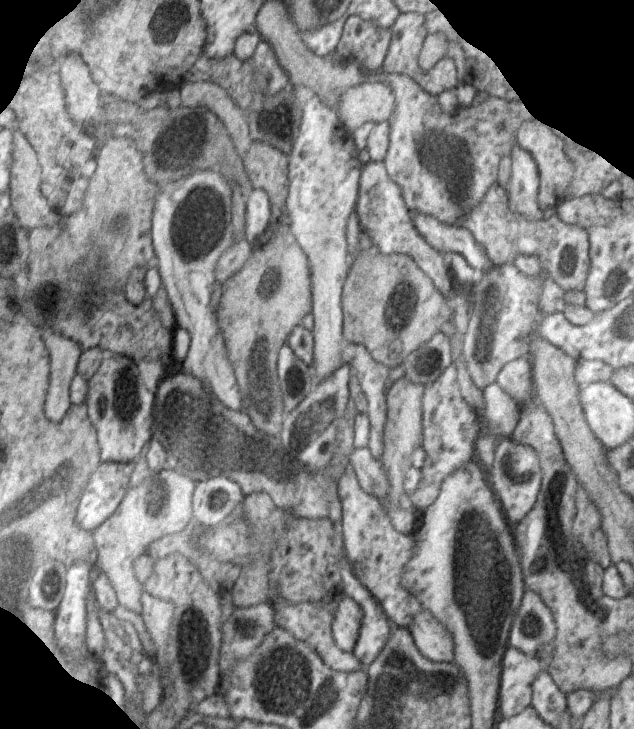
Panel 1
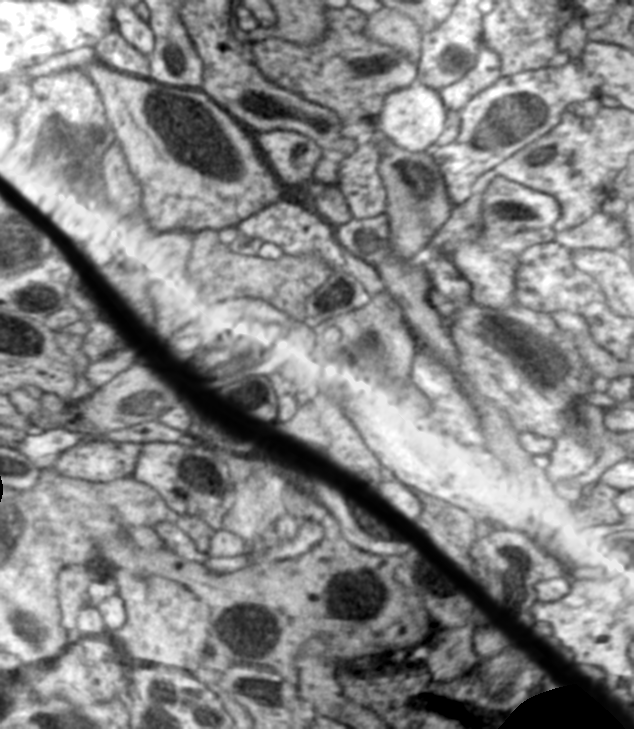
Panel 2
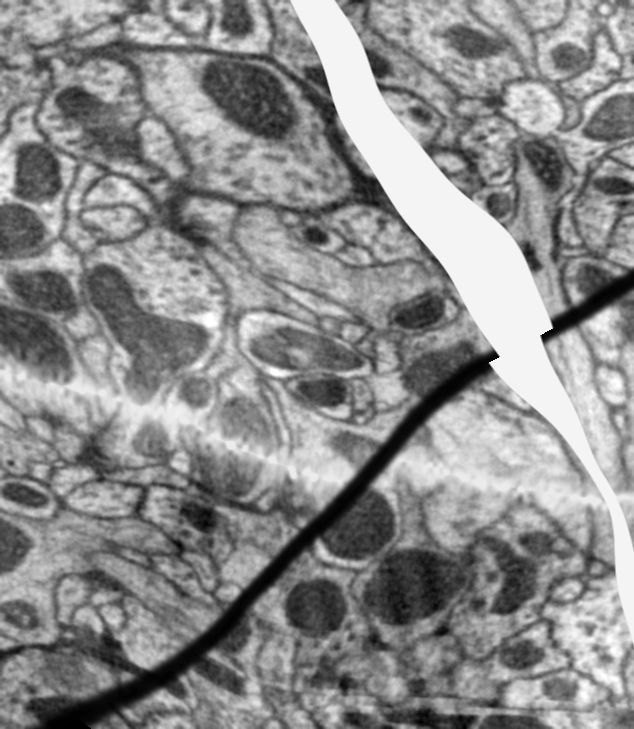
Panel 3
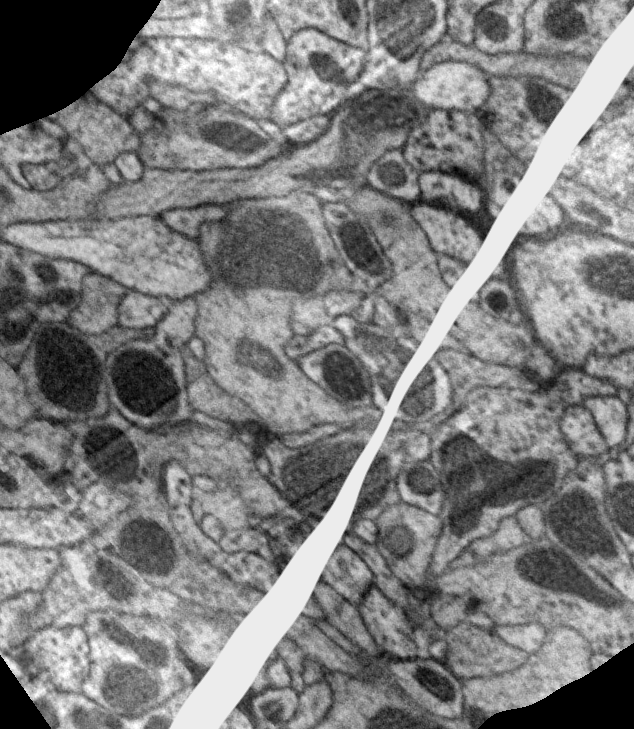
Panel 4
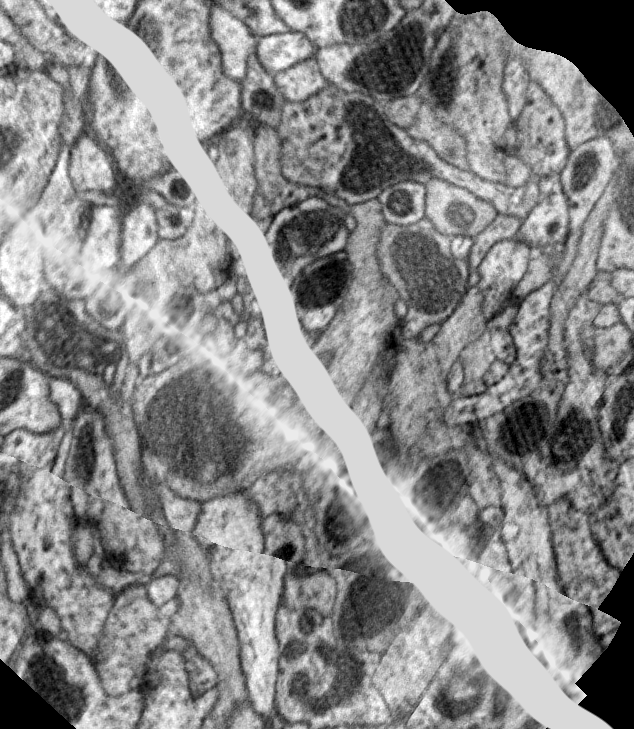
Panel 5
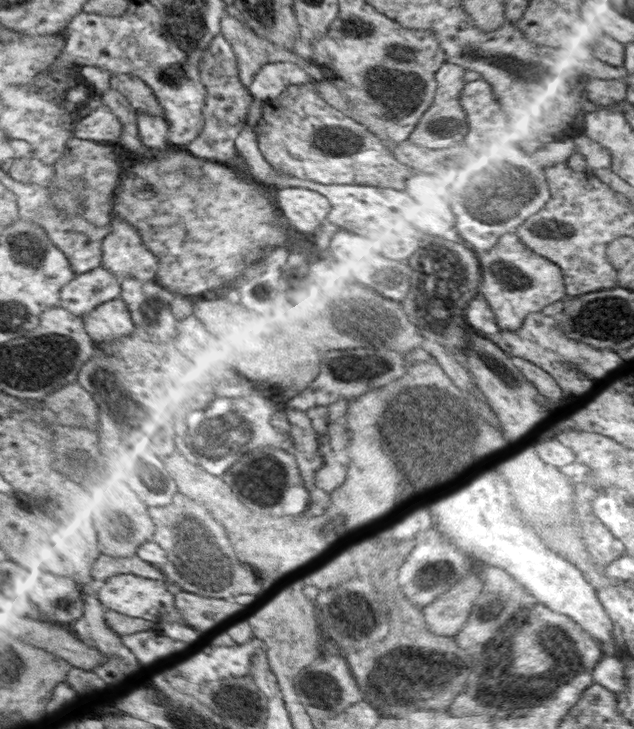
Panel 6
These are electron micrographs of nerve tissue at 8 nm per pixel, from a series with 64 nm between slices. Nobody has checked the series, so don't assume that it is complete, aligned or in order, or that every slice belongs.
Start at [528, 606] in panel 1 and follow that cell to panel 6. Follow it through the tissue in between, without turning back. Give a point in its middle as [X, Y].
[158, 38]

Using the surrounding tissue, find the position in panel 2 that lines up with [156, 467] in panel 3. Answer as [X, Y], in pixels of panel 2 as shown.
[146, 425]

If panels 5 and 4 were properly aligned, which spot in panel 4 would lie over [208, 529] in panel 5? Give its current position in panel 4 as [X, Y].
[165, 244]

